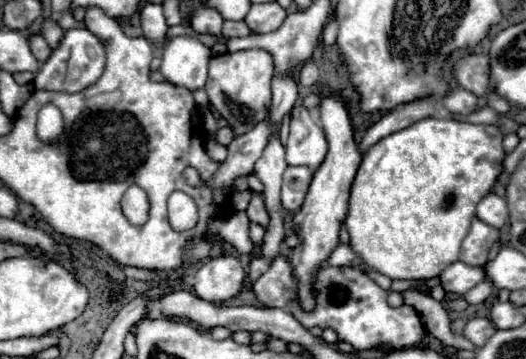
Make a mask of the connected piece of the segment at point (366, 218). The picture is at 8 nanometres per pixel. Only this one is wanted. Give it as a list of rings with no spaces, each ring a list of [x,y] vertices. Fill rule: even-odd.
[[[421,119],[375,143],[363,157],[355,175],[349,199],[349,215],[345,225],[351,235],[351,249],[375,271],[391,279],[431,279],[443,273],[447,265],[457,261],[463,237],[469,231],[475,207],[485,197],[499,175],[505,161],[503,135],[495,125],[473,125],[455,119]]]

